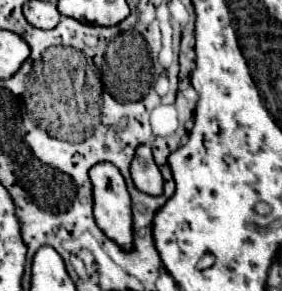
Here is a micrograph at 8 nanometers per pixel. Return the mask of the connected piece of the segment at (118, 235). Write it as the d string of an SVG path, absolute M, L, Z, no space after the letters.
M97 163L93 165L93 169L89 169L89 179L93 185L93 215L97 225L103 229L103 233L113 239L115 243L119 243L123 249L131 249L131 201L129 201L129 193L123 181L121 171L113 165L113 163Z

